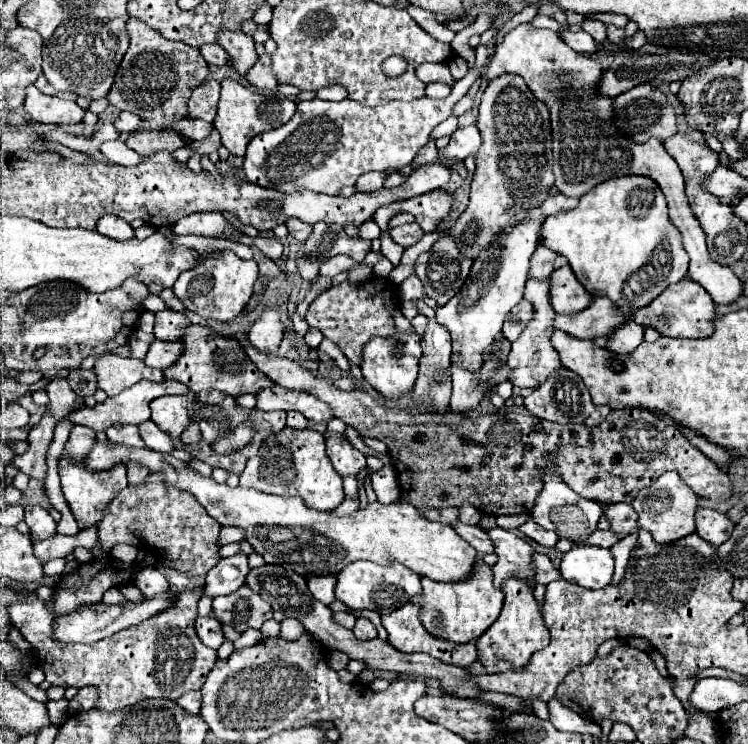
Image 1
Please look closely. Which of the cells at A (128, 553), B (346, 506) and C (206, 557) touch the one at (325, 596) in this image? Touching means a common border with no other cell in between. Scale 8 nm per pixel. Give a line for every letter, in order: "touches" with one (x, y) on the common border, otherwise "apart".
A: apart
B: apart
C: apart

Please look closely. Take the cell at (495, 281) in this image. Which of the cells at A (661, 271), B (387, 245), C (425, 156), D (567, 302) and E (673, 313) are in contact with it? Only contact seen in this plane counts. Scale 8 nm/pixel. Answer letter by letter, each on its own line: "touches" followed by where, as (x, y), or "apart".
A: touches (540, 231)
B: apart
C: apart
D: apart
E: apart

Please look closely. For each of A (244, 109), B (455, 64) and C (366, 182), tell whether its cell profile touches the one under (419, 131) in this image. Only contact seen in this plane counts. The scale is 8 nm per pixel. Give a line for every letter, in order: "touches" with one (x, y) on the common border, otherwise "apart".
A: touches (270, 129)
B: touches (464, 75)
C: touches (367, 172)

